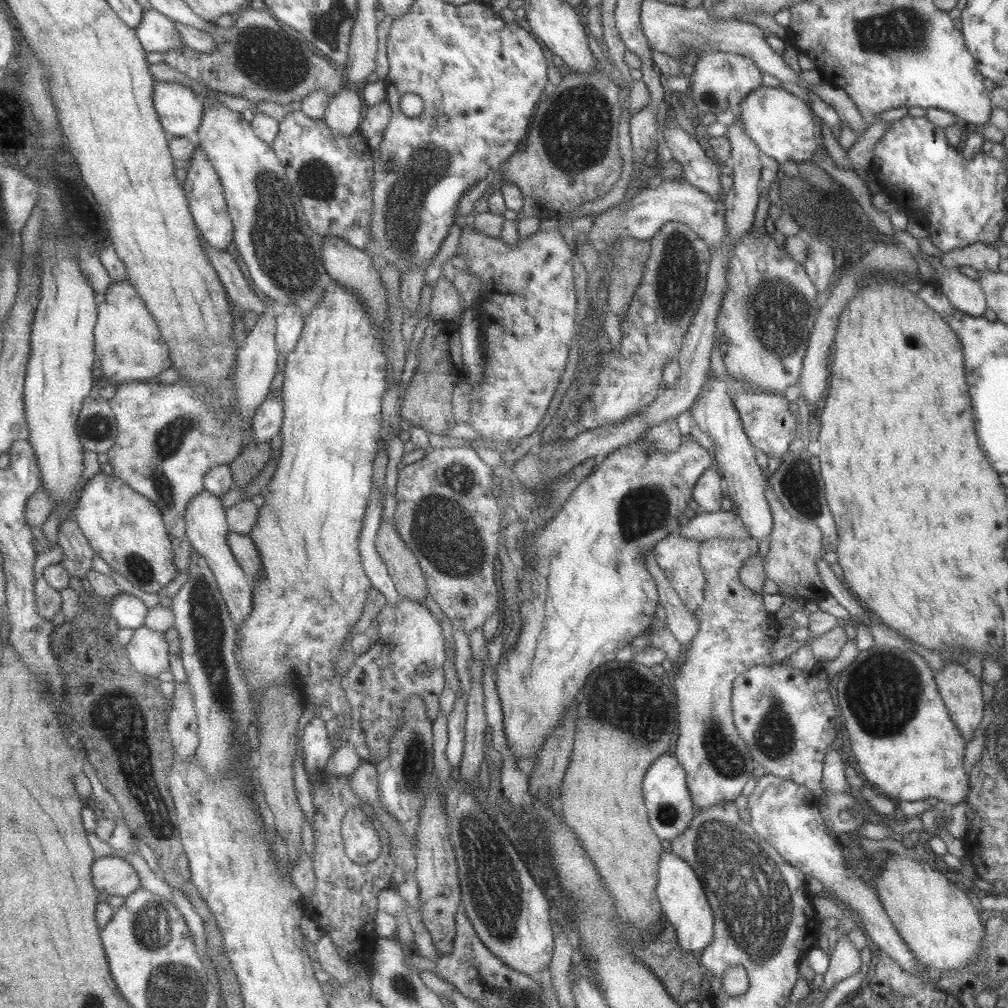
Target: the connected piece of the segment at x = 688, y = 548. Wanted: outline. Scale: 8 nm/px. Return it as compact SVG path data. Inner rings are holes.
M665 537L653 545L656 563L669 579L673 590L689 612L704 601L705 577L697 552L700 542Z

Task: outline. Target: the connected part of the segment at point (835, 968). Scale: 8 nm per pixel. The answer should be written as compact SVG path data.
M845 933L839 935L836 945L831 949L829 964L823 975L823 988L826 994L833 990L833 986L849 976L858 972L861 961L859 961L859 950L848 940Z

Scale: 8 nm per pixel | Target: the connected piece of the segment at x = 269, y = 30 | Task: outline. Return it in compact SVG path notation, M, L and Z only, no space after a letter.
M246 7L235 17L235 23L231 28L220 28L213 23L210 25L211 34L214 35L215 42L219 49L209 52L199 52L190 47L178 47L167 52L165 63L172 69L184 73L188 78L204 84L205 87L214 92L226 92L236 96L241 96L251 104L257 104L259 101L276 102L282 105L288 105L289 102L302 101L310 96L311 92L325 89L327 94L339 94L348 86L345 71L338 67L331 59L324 55L317 56L316 52L309 50L309 62L307 62L307 46L303 44L293 44L293 60L295 60L295 86L293 86L293 62L291 62L291 34L285 32L283 24L267 7L261 10L255 10Z

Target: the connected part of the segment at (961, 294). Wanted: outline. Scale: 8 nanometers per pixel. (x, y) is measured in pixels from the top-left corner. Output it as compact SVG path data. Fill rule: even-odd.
M943 268L937 278L938 288L947 296L953 308L969 316L983 317L987 306L979 283L959 274L957 268Z

